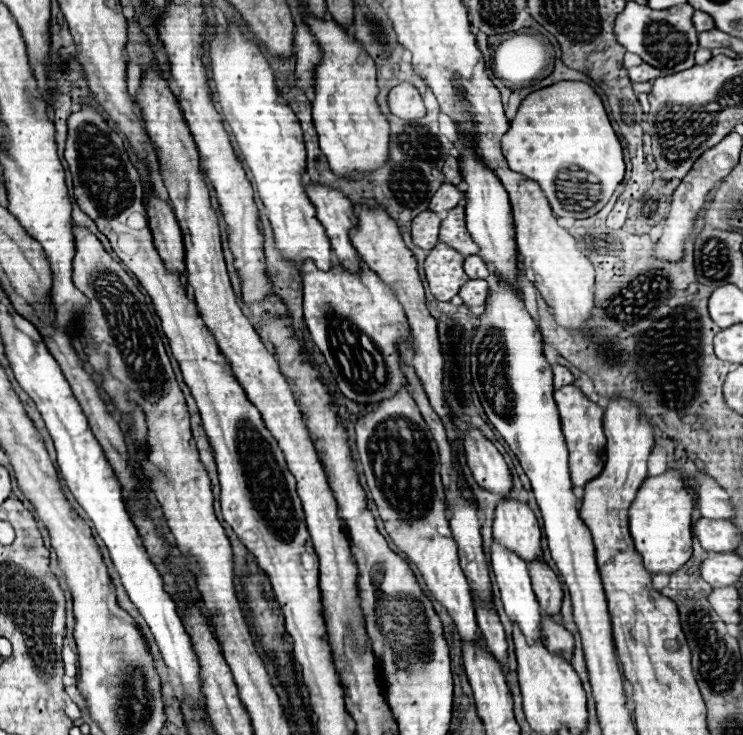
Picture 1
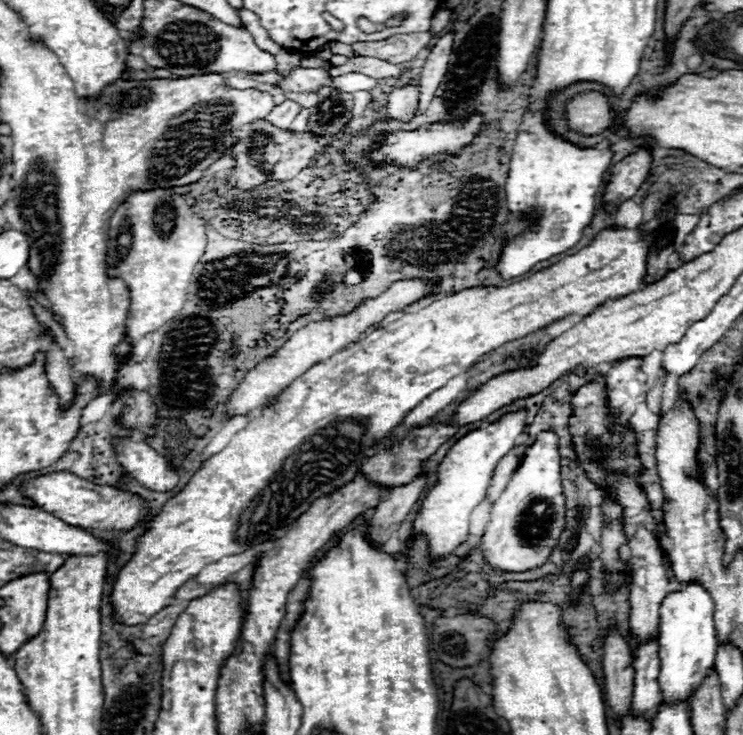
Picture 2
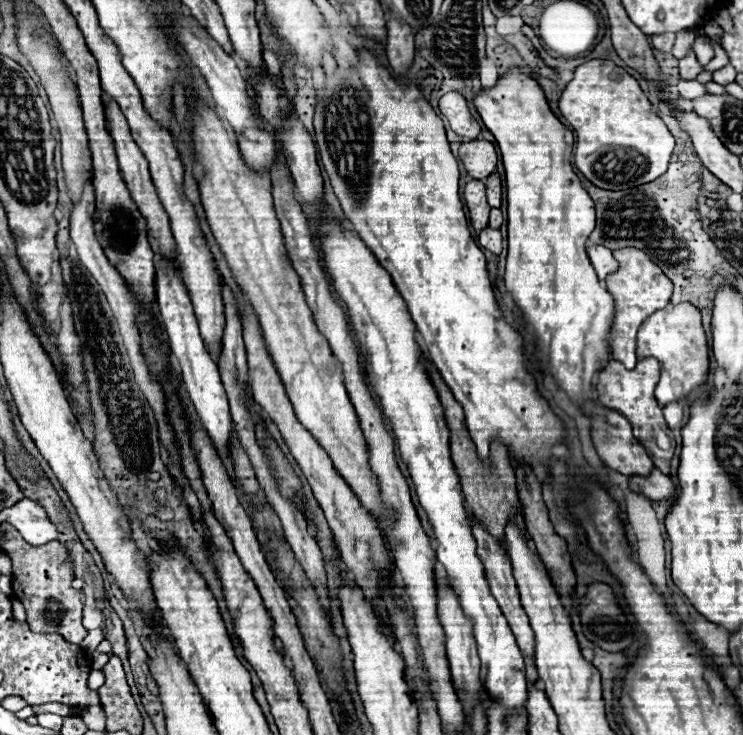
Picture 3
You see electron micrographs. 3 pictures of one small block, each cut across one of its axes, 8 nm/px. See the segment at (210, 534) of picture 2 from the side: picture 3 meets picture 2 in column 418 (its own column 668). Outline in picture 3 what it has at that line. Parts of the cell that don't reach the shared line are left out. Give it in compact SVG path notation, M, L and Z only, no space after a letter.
M680 302L674 304L672 308L664 308L648 316L638 330L636 356L638 358L652 356L662 364L662 376L656 386L656 400L660 402L660 406L686 398L696 386L706 382L710 364L708 342L702 328L700 310L690 302Z

